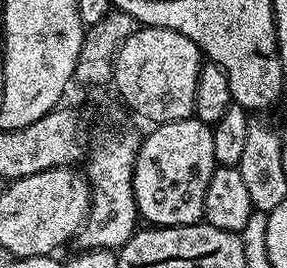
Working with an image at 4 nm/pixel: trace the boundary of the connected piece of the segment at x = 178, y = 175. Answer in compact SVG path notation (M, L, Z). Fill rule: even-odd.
M195 115L177 121L161 121L147 138L141 140L134 163L134 197L136 212L144 217L149 226L194 225L204 216L206 187L210 187L210 175L218 168L214 159L214 135L212 126L202 122Z

